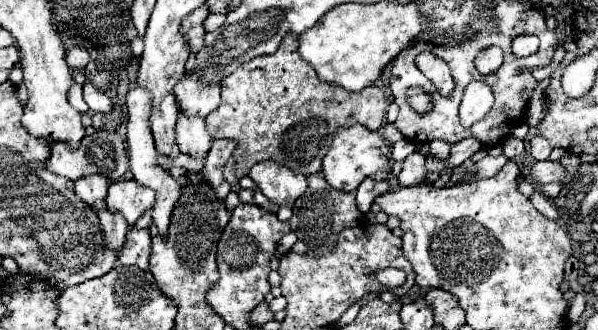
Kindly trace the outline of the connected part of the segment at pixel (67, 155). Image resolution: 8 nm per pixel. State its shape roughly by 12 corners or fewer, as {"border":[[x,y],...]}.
{"border":[[95,131],[77,149],[51,143],[47,171],[119,181],[129,167],[125,137]]}

